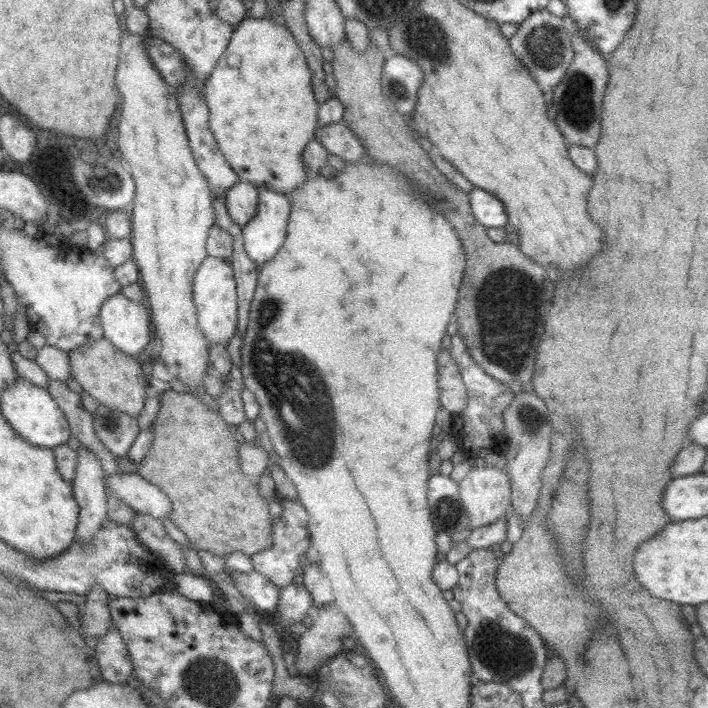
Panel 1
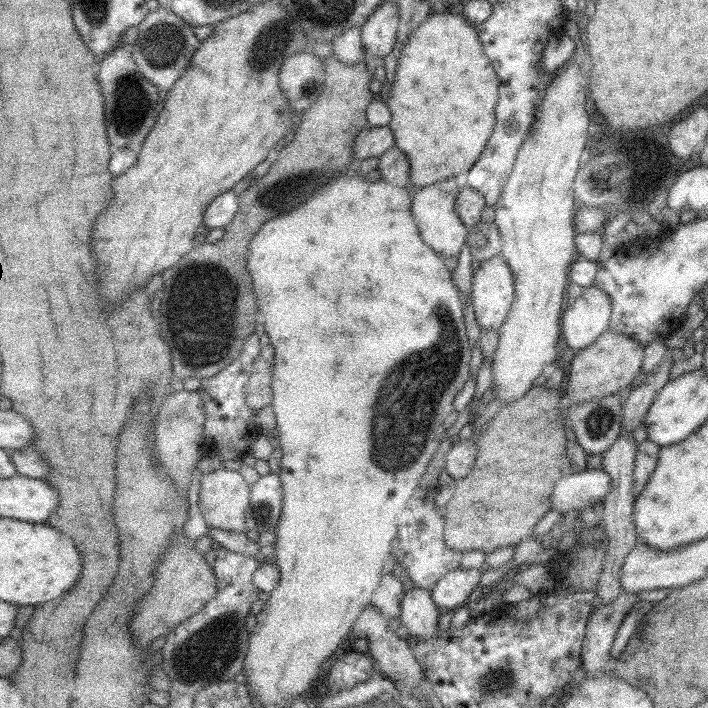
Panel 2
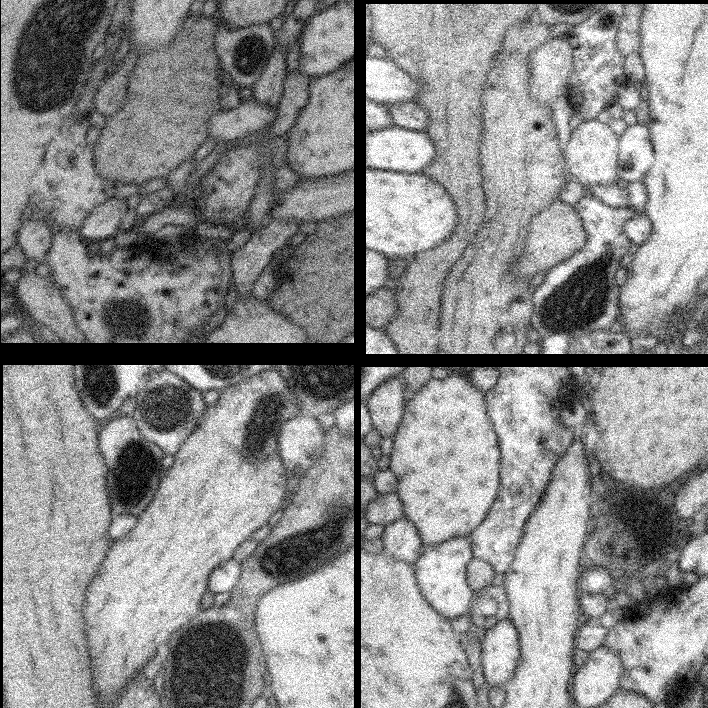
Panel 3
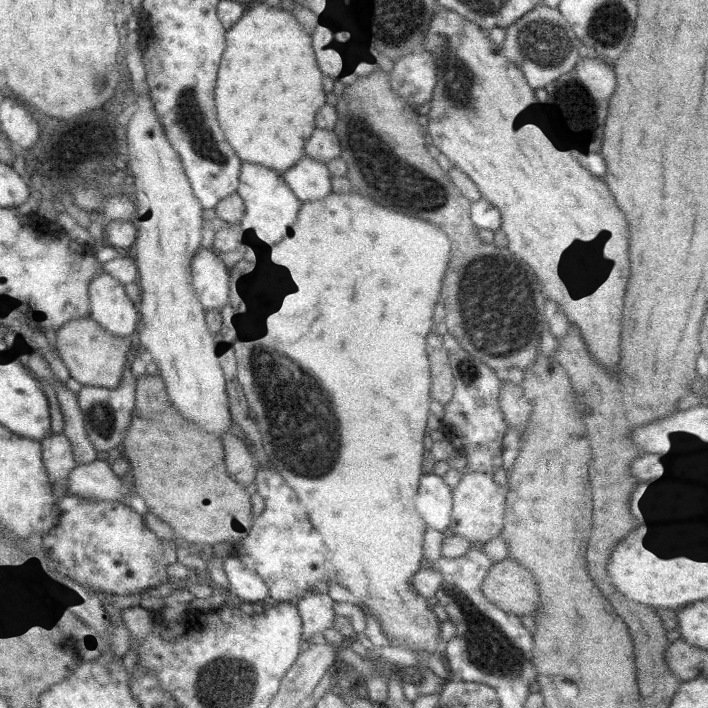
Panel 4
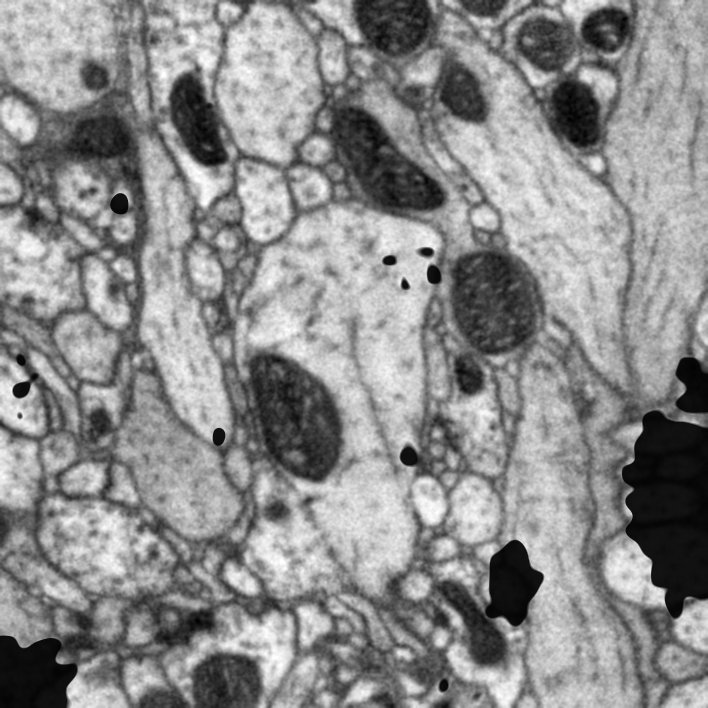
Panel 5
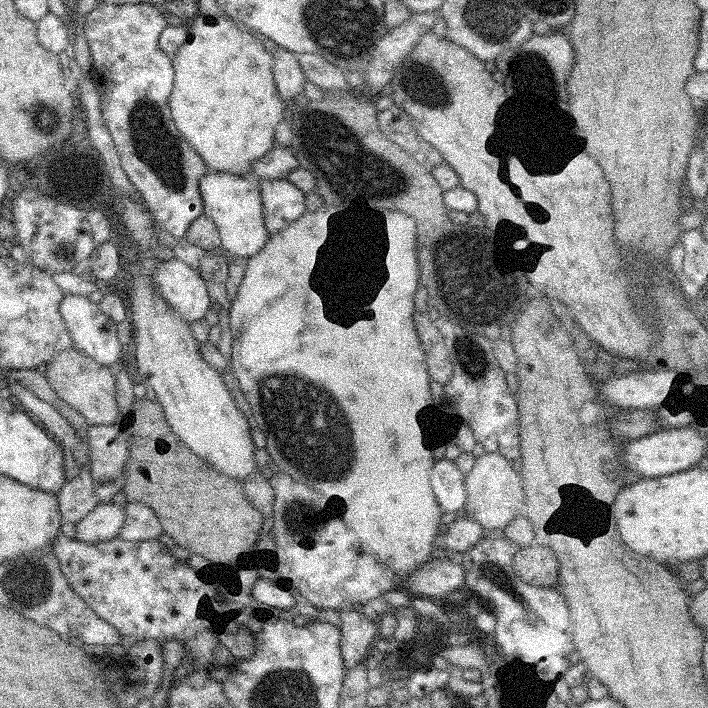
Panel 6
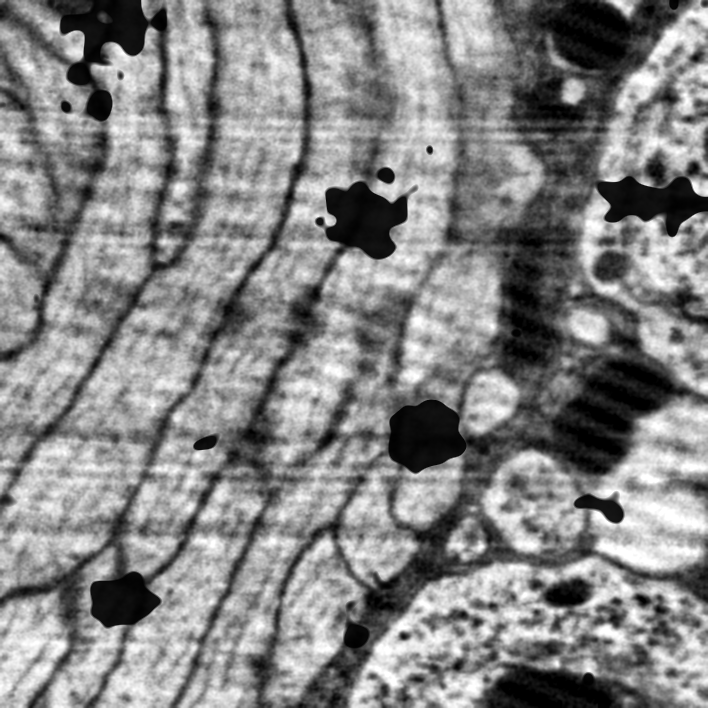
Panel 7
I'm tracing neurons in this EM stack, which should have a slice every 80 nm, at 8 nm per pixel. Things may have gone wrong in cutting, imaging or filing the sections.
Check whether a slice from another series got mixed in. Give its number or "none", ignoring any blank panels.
7

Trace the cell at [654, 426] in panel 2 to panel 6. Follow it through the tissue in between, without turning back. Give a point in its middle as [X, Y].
[7, 441]

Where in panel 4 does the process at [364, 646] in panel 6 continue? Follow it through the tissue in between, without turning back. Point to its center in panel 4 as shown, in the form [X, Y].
[316, 612]

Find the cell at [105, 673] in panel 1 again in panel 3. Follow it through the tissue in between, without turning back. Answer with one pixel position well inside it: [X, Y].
[246, 264]

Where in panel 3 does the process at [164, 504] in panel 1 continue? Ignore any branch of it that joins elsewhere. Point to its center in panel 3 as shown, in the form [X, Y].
[234, 124]

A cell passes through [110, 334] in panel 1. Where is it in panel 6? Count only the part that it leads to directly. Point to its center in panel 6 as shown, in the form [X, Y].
[92, 333]

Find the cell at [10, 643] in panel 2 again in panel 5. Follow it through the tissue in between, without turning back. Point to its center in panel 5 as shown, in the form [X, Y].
[676, 665]

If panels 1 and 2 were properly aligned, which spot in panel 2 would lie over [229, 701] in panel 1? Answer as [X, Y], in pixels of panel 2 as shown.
[478, 701]

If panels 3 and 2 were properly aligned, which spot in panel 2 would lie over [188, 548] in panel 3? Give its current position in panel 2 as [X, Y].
[185, 184]

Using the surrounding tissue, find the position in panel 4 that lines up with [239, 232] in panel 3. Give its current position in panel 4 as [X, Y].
[114, 597]

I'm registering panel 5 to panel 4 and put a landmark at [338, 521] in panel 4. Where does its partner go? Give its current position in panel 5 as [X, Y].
[338, 521]

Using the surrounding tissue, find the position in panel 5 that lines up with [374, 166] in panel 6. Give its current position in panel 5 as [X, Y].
[405, 172]

